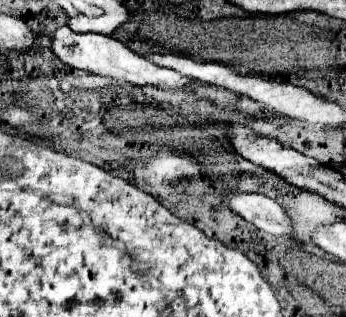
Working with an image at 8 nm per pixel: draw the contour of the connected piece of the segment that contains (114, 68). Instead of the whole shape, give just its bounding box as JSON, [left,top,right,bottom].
[52,26,192,90]

